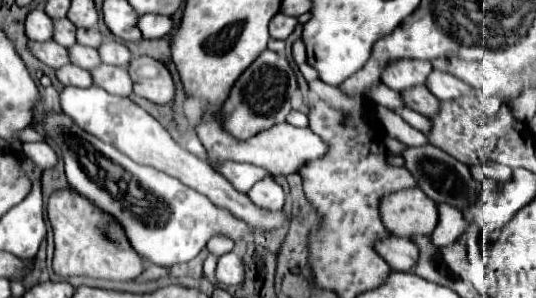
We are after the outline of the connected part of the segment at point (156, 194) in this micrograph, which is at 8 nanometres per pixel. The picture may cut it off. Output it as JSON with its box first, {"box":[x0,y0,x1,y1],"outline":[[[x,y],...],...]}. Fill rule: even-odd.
{"box":[45,114,251,268],"outline":[[[65,114],[47,116],[45,132],[61,150],[69,186],[121,222],[135,252],[149,258],[153,264],[171,268],[173,264],[189,262],[217,234],[233,242],[241,242],[251,234],[249,224],[243,224],[243,220],[237,220],[231,212],[225,212],[225,208],[217,208],[207,196],[201,196],[197,190],[165,172],[129,160],[115,146],[81,130]]]}

